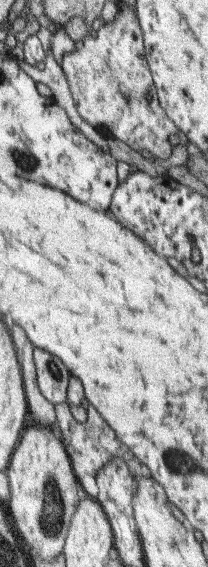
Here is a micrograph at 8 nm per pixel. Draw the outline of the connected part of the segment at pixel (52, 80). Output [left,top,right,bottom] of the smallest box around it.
[17,48,110,152]

